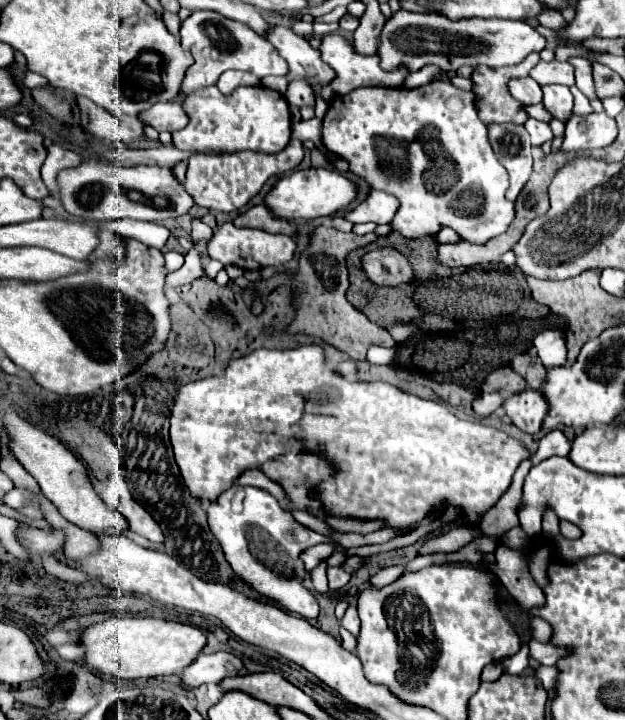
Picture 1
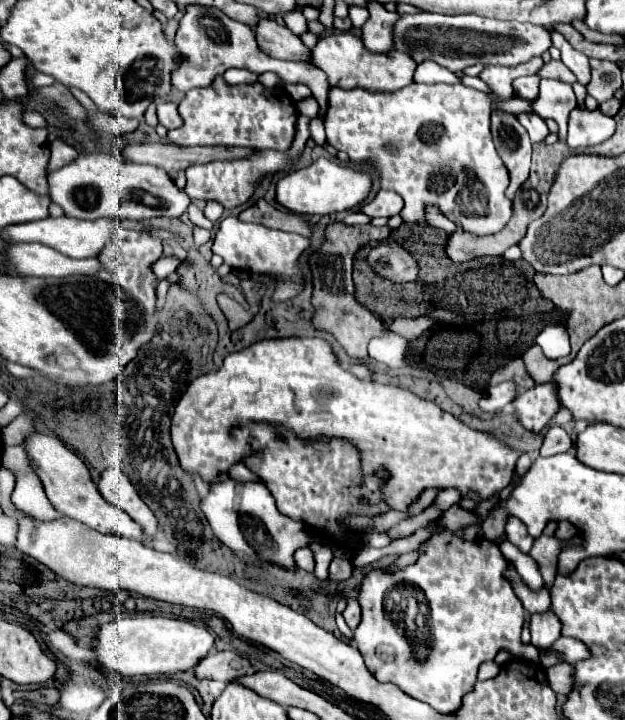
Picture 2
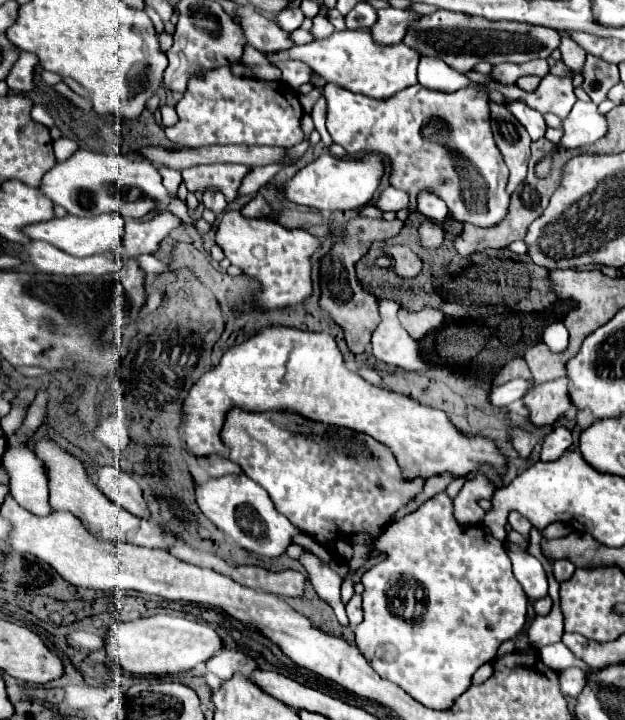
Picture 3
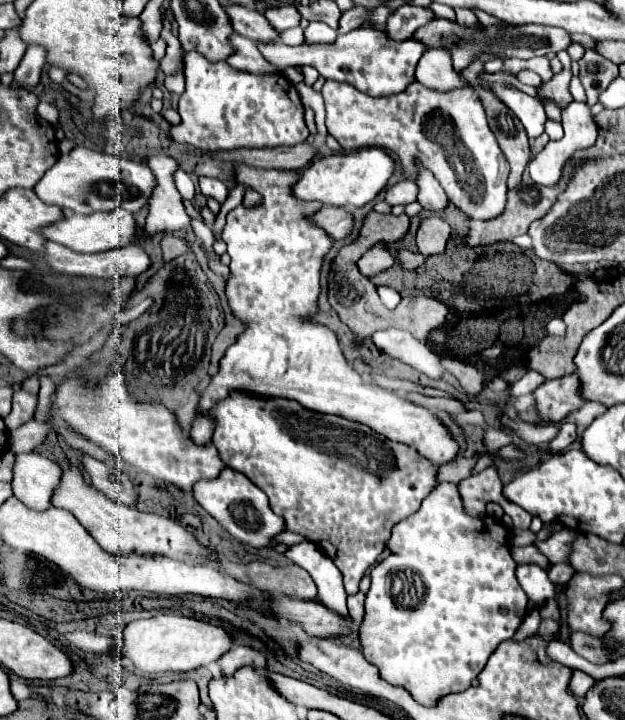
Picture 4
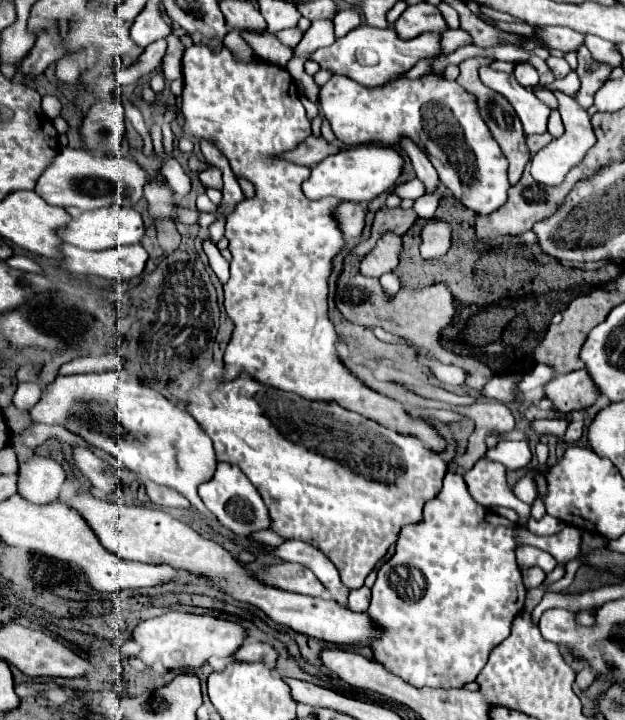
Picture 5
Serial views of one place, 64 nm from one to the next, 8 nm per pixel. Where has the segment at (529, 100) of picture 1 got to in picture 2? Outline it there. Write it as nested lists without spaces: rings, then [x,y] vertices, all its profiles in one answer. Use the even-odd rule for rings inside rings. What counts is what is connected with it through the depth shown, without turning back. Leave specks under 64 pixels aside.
[[[526,76],[526,78],[516,78],[514,80],[514,90],[524,98],[524,100],[534,100],[538,96],[538,76]]]

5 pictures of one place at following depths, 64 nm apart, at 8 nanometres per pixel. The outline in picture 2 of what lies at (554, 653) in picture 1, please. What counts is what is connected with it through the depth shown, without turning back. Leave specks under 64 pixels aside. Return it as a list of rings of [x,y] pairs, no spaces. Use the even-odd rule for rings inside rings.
[[[562,636],[562,638],[558,638],[552,646],[550,646],[550,650],[556,650],[566,662],[576,662],[576,660],[586,660],[588,656],[592,656],[590,652],[588,652],[588,646],[584,644],[584,642],[580,642],[580,640],[576,640],[576,638],[568,638],[568,636]]]

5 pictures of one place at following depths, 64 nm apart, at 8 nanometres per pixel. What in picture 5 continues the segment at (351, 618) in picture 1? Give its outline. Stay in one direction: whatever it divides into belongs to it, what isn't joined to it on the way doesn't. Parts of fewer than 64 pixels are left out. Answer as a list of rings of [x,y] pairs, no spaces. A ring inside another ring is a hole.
[[[368,586],[350,590],[348,606],[350,606],[354,612],[364,612],[364,610],[368,608],[368,604],[370,604],[370,588],[368,588]]]

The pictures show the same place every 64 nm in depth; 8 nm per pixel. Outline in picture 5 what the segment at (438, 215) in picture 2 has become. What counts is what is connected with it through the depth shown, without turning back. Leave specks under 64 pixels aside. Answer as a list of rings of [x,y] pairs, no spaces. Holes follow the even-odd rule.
[[[400,138],[400,150],[406,152],[406,156],[412,160],[412,166],[416,170],[416,176],[426,184],[426,192],[434,192],[438,188],[438,174],[436,168],[432,166],[432,162],[428,160],[426,152],[422,148],[418,148],[412,140],[408,138]]]

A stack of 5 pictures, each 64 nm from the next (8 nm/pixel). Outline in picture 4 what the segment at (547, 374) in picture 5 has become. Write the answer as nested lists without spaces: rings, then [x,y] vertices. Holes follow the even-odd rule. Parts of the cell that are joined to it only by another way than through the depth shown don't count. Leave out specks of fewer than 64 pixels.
[[[528,370],[518,382],[514,382],[512,386],[508,386],[506,394],[512,394],[512,396],[518,396],[518,394],[528,394],[528,392],[534,392],[546,378],[540,376],[540,372],[536,370]]]

